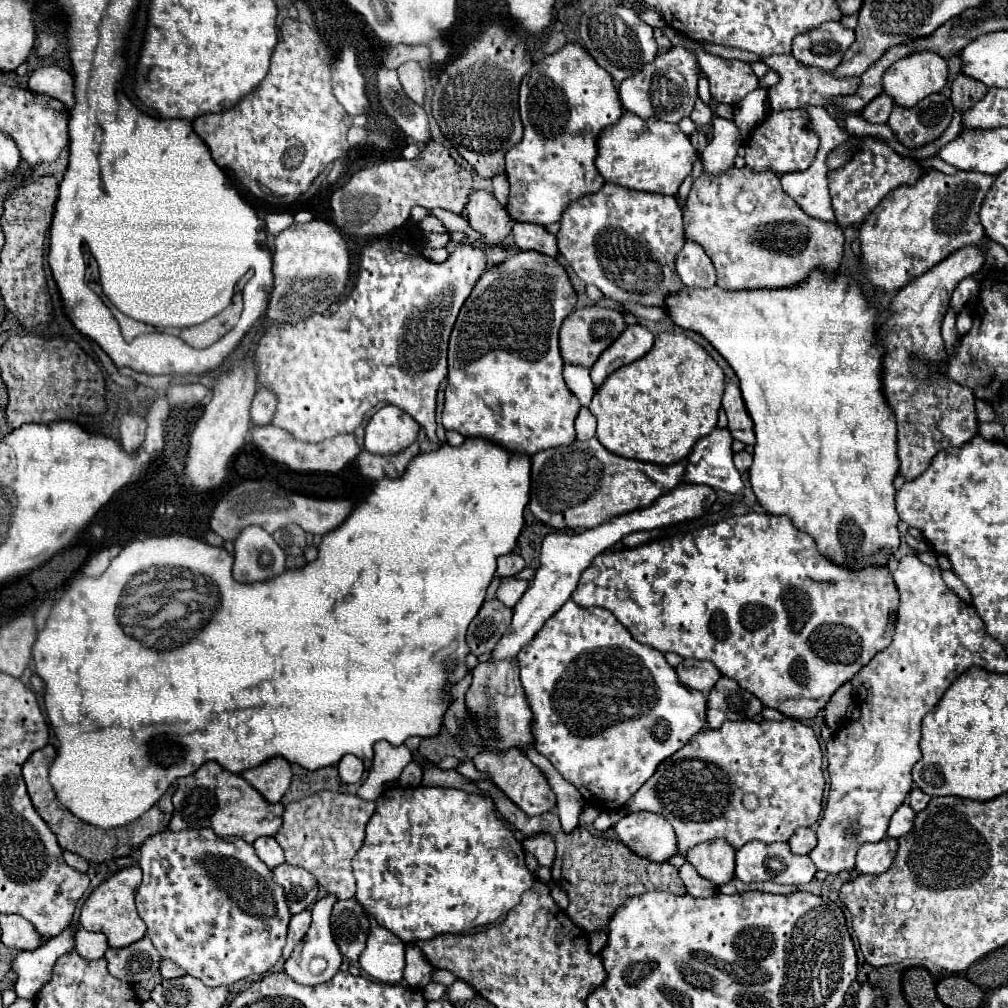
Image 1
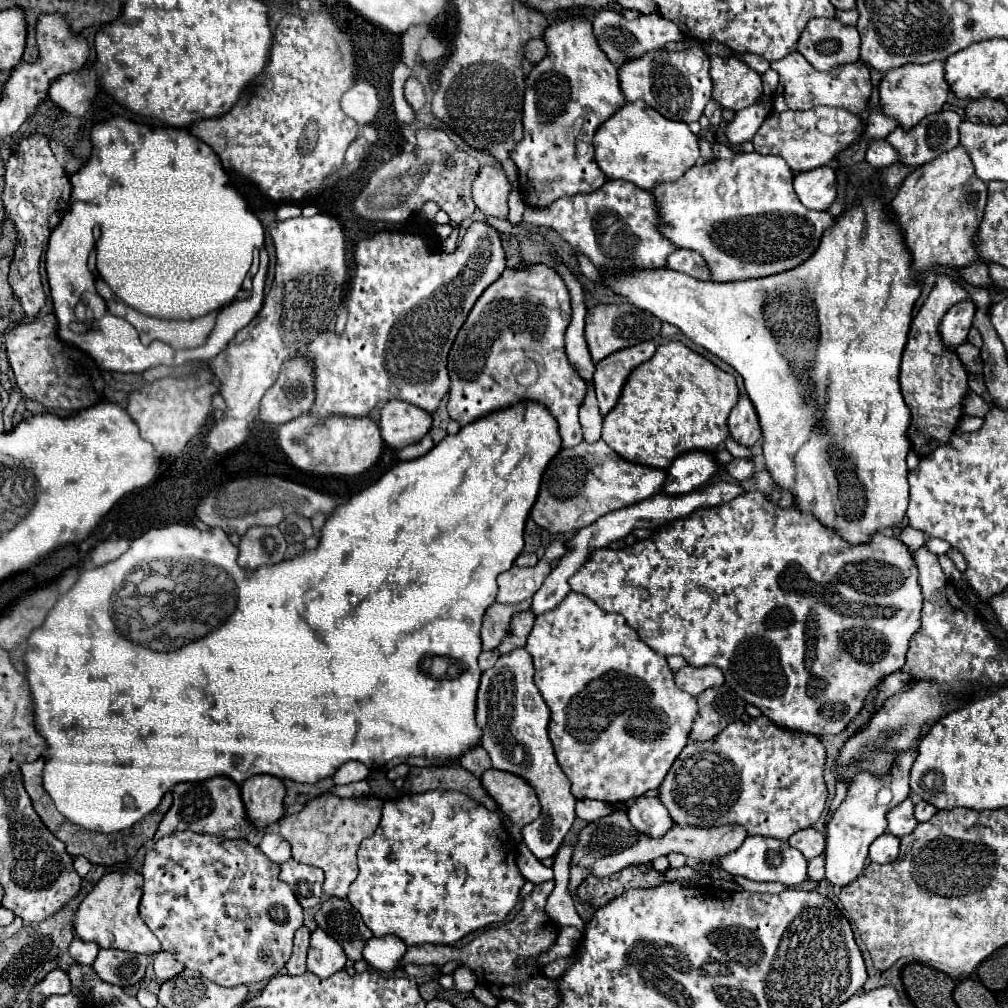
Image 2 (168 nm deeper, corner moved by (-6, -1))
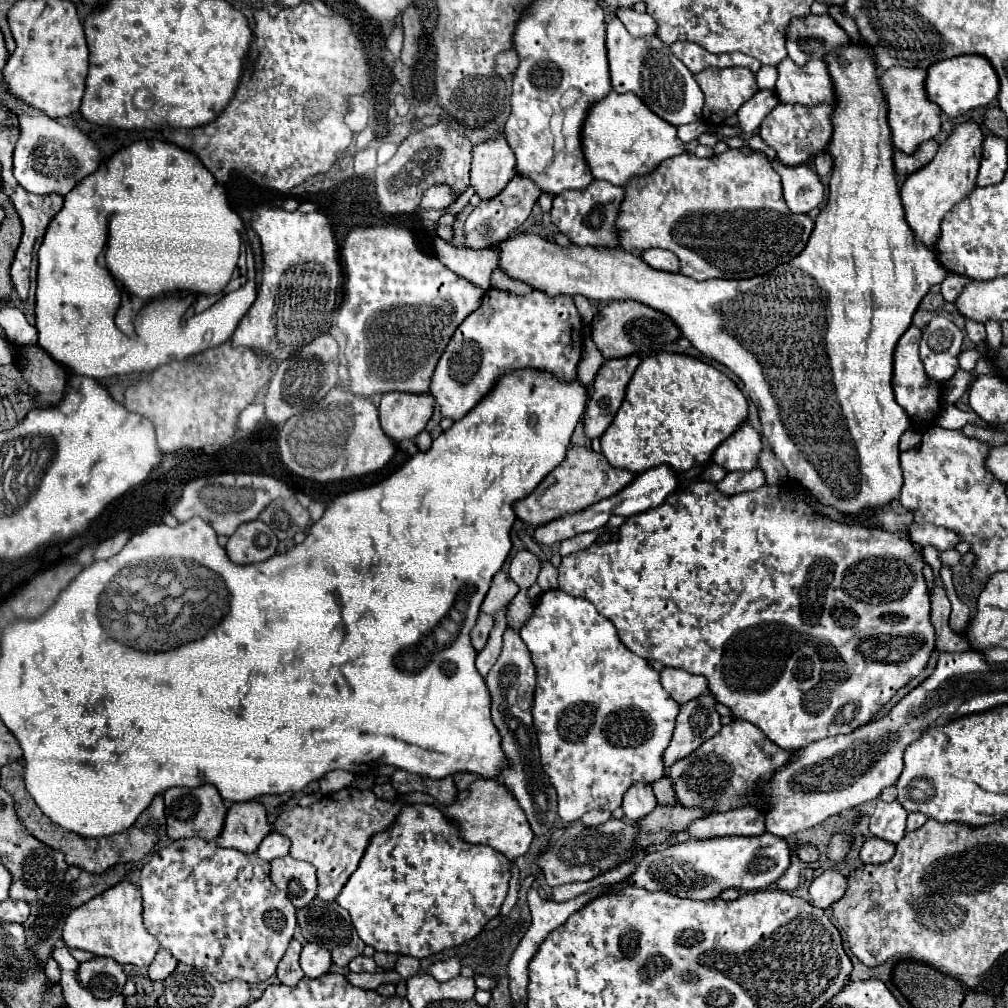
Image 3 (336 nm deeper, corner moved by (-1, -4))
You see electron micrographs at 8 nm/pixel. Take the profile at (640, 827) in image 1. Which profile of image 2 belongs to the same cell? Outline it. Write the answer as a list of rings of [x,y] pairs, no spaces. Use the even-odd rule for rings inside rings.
[[[639,798],[633,808],[627,810],[627,816],[633,828],[649,838],[663,838],[673,828],[667,808],[657,798]]]

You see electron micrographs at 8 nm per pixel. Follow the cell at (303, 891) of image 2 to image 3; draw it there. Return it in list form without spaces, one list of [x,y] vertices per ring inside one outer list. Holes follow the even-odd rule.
[[[290,855],[274,859],[270,861],[270,879],[298,909],[316,897],[316,869],[308,861],[298,861]]]

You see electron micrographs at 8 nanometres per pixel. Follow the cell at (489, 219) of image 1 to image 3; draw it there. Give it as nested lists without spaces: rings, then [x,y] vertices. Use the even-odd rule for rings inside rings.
[[[504,135],[474,145],[470,183],[482,199],[492,199],[516,175],[516,157]]]

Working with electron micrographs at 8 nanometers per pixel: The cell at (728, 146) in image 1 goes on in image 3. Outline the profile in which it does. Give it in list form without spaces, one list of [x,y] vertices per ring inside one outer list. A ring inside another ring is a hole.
[[[760,89],[754,93],[752,99],[746,101],[746,105],[742,105],[742,109],[738,111],[738,119],[740,119],[740,131],[744,135],[750,135],[754,133],[762,119],[778,105],[778,95],[774,89]]]

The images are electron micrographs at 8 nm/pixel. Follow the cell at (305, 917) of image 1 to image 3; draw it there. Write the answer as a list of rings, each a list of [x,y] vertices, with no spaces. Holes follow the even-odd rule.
[[[292,939],[288,951],[284,953],[284,957],[280,959],[278,969],[276,969],[276,977],[280,983],[294,987],[304,977],[304,971],[300,969],[300,963],[298,963],[300,949],[302,949],[302,945],[296,939]]]

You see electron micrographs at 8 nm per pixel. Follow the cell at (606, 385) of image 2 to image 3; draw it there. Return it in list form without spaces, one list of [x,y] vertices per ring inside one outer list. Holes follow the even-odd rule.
[[[630,355],[626,359],[608,359],[600,367],[592,383],[588,407],[584,413],[584,435],[588,439],[598,439],[612,423],[620,403],[624,401],[626,385],[638,363],[640,359]]]

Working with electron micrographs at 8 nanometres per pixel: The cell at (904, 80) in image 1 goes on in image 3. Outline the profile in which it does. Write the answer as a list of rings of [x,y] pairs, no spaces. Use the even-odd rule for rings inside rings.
[[[894,67],[880,77],[880,85],[888,101],[888,125],[892,129],[892,143],[906,155],[912,155],[920,143],[934,139],[940,131],[940,111],[926,99],[924,77],[926,71],[916,67]]]

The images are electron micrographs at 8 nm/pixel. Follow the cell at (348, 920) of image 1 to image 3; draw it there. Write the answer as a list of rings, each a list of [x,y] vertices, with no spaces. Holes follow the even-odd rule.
[[[314,899],[308,907],[302,907],[296,911],[298,917],[298,925],[300,931],[304,935],[304,939],[308,943],[318,943],[320,947],[328,949],[332,953],[332,961],[338,967],[346,967],[350,963],[350,959],[362,955],[364,951],[364,943],[362,939],[356,935],[354,925],[350,921],[350,915],[346,909],[342,909],[336,901],[322,901],[322,899]]]

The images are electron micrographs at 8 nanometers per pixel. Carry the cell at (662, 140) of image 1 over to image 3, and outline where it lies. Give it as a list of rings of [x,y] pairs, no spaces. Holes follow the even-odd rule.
[[[610,91],[602,101],[594,103],[586,115],[580,137],[582,153],[590,167],[590,173],[594,175],[594,179],[604,179],[612,185],[624,185],[634,175],[646,175],[654,171],[654,167],[658,167],[658,163],[662,163],[664,159],[680,155],[684,151],[684,143],[678,139],[676,127],[670,123],[662,123],[662,119],[658,119],[634,93],[618,95],[616,91]]]

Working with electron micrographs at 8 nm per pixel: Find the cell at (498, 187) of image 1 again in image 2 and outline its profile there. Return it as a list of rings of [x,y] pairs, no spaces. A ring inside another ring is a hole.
[[[511,188],[509,192],[509,222],[511,224],[521,224],[521,216],[523,216],[525,204],[521,200],[521,194],[517,188]]]

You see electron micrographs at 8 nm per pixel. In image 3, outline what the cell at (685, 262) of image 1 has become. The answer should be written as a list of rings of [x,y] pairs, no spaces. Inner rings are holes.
[[[648,249],[642,253],[642,259],[658,269],[658,271],[668,271],[668,273],[676,273],[678,271],[678,259],[674,259],[674,255],[670,255],[670,251],[664,249]]]

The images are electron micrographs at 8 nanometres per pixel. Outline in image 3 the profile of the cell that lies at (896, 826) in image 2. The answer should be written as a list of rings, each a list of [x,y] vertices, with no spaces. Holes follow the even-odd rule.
[[[878,801],[870,817],[870,831],[878,839],[898,843],[906,833],[906,817],[908,813],[900,807],[898,801],[892,803]]]

